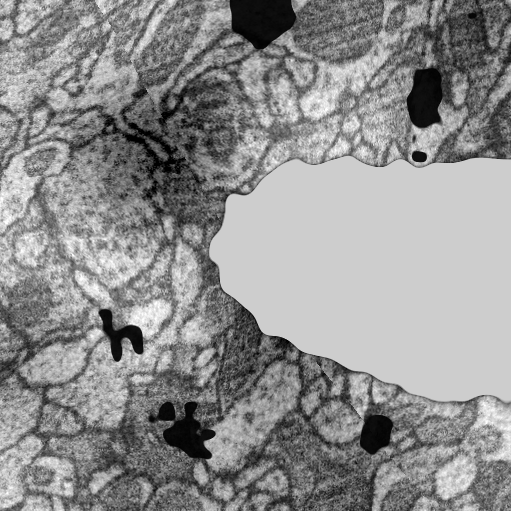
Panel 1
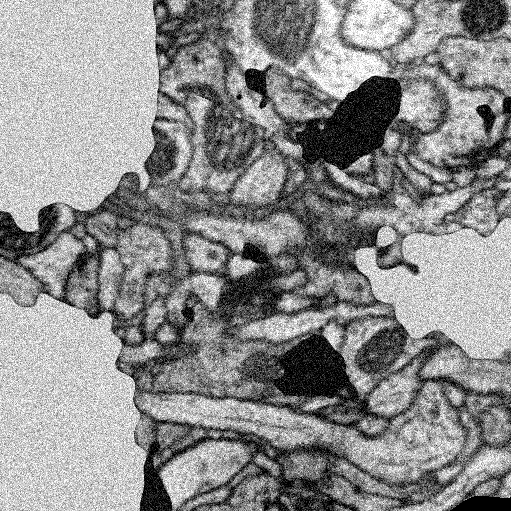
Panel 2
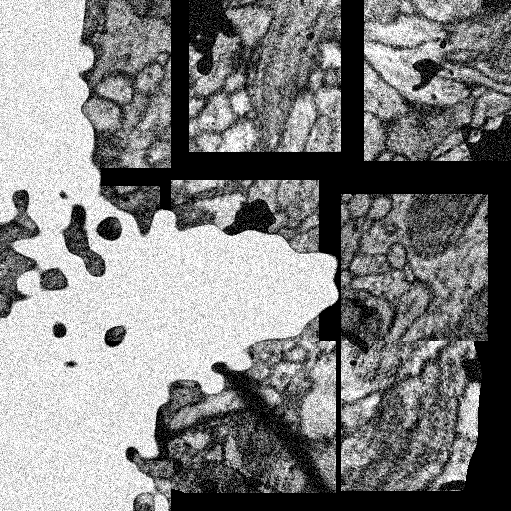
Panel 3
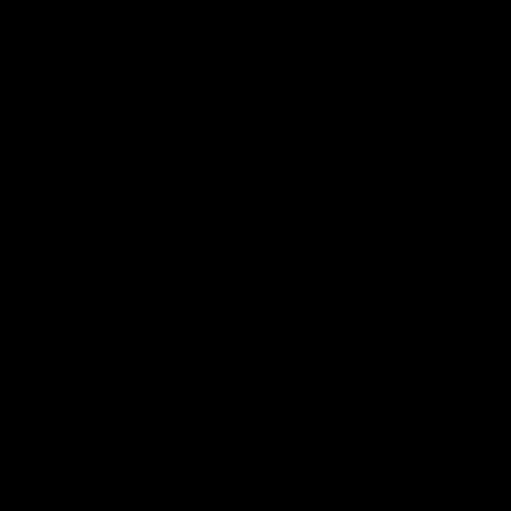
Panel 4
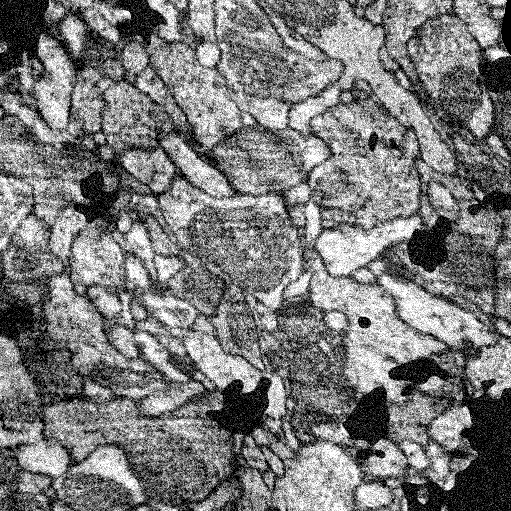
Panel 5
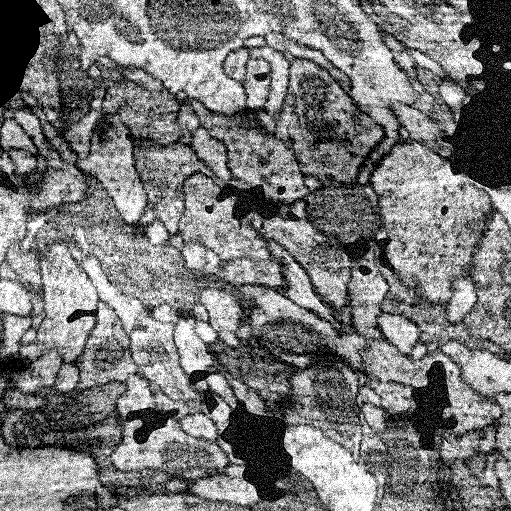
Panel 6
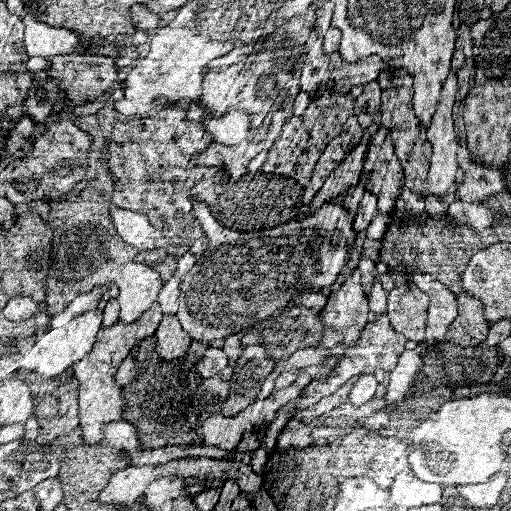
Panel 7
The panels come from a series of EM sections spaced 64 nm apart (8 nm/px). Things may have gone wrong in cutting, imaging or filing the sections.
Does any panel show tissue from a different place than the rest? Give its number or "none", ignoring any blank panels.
2

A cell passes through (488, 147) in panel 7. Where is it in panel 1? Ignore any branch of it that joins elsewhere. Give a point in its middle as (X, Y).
(460, 41)

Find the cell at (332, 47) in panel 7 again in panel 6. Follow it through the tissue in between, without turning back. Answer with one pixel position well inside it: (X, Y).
(235, 64)

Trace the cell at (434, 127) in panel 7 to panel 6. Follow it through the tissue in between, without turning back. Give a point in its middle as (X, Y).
(111, 158)

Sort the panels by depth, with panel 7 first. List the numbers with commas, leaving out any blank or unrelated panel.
7, 5, 3, 1, 6

